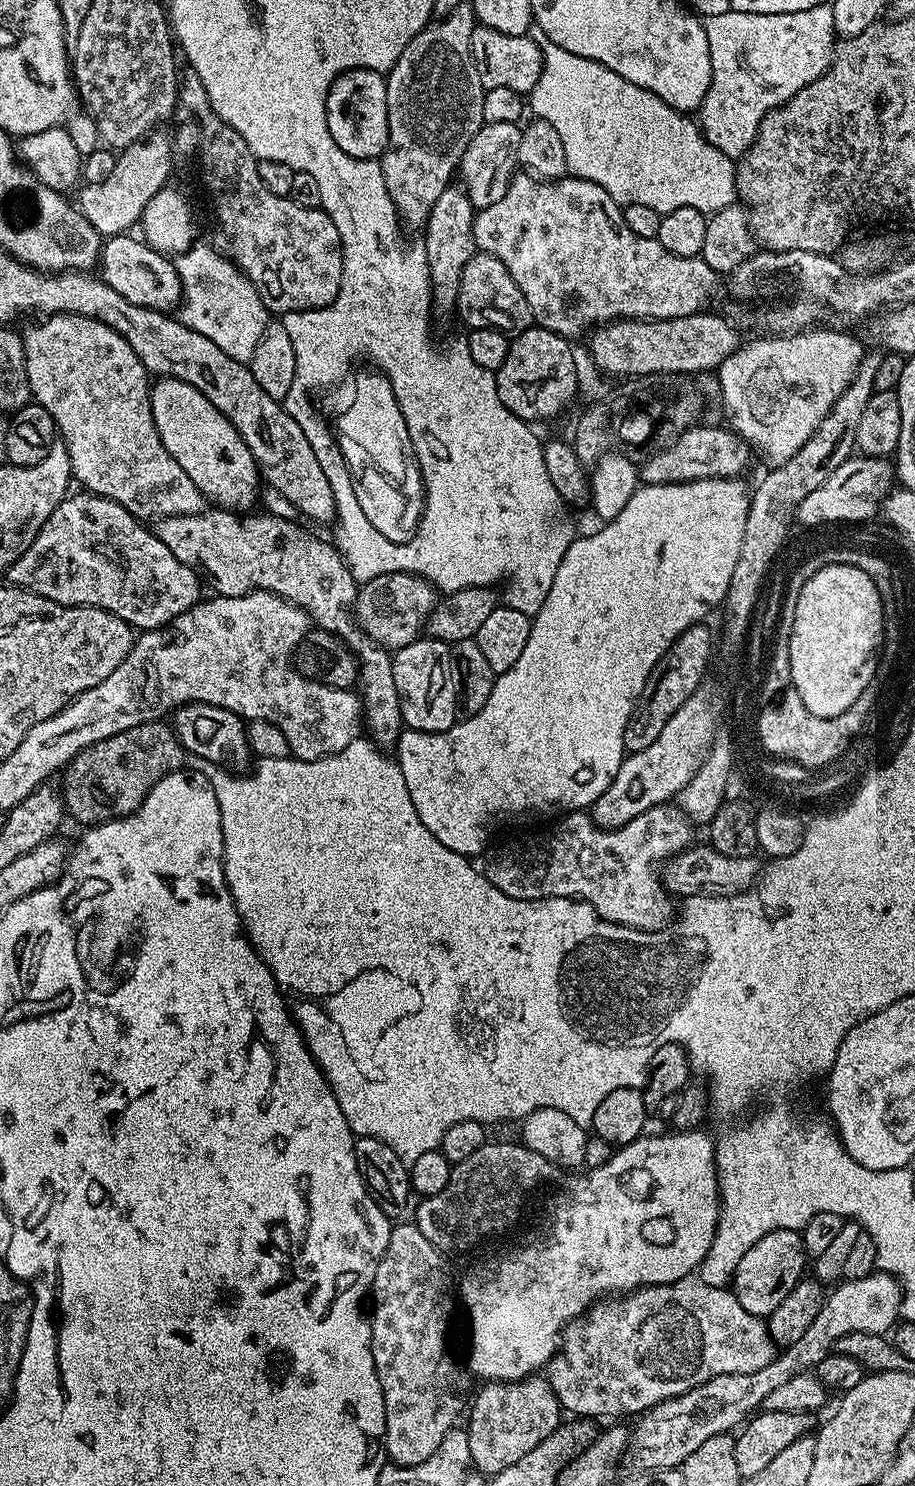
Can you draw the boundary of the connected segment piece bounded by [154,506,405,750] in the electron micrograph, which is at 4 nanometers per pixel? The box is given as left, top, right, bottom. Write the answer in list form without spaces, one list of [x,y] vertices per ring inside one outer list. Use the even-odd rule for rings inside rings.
[[[219,506],[211,510],[189,516],[163,516],[155,521],[155,534],[170,546],[170,554],[174,554],[178,562],[186,562],[186,566],[196,569],[206,580],[208,575],[215,595],[245,596],[251,592],[272,592],[298,605],[319,631],[340,637],[351,648],[360,666],[358,695],[363,727],[369,732],[371,743],[384,750],[391,749],[405,727],[400,713],[398,686],[394,686],[393,653],[360,629],[353,612],[358,582],[340,549],[329,541],[328,545],[319,540],[296,520],[269,514],[249,515],[244,518],[249,520],[244,520],[237,513]]]

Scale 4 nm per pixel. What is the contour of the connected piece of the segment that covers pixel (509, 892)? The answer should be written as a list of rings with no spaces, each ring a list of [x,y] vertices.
[[[659,804],[638,814],[638,818],[630,818],[630,822],[617,828],[598,827],[591,815],[584,810],[569,812],[557,820],[560,821],[557,822],[556,829],[546,833],[544,840],[532,840],[521,848],[512,848],[509,852],[494,857],[486,867],[489,882],[498,886],[502,894],[519,900],[584,900],[604,920],[627,928],[640,928],[644,932],[659,930],[669,923],[674,900],[664,887],[662,869],[673,856],[693,843],[694,825],[687,814],[681,812],[679,807]]]

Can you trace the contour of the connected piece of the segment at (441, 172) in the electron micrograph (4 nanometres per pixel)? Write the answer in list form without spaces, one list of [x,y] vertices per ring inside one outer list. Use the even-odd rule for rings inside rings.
[[[462,2],[458,6],[454,6],[454,10],[450,10],[450,14],[433,19],[427,24],[414,39],[406,46],[406,50],[402,50],[402,54],[398,58],[398,62],[394,62],[392,68],[387,69],[386,79],[386,110],[388,111],[388,148],[383,156],[379,157],[382,166],[382,178],[386,178],[386,190],[390,194],[390,198],[394,202],[400,219],[405,225],[408,224],[416,230],[423,229],[425,222],[430,218],[430,210],[434,210],[434,202],[438,202],[438,198],[442,194],[442,190],[446,190],[453,183],[454,177],[457,175],[460,167],[460,159],[462,154],[466,154],[466,146],[470,146],[470,138],[474,138],[474,134],[478,134],[478,130],[485,124],[484,115],[482,114],[482,102],[484,101],[485,88],[482,86],[482,78],[478,78],[478,66],[472,57],[472,35],[478,27],[478,21],[471,3]]]

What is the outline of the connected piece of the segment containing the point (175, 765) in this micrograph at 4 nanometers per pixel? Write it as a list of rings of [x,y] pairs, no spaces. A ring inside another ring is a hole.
[[[149,720],[147,724],[122,730],[122,734],[114,734],[82,750],[67,765],[62,783],[67,815],[71,819],[73,816],[80,826],[104,824],[107,820],[129,816],[138,811],[146,794],[150,794],[152,787],[163,776],[181,771],[185,764],[184,747],[167,723]]]

